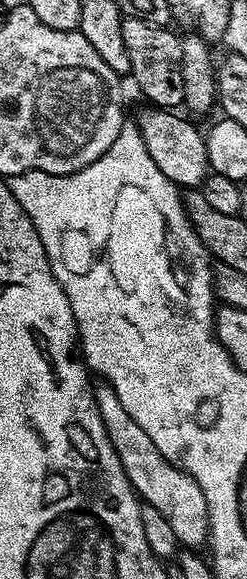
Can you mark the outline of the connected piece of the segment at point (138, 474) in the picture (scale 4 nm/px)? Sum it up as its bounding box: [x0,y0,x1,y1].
[95,385,209,549]

